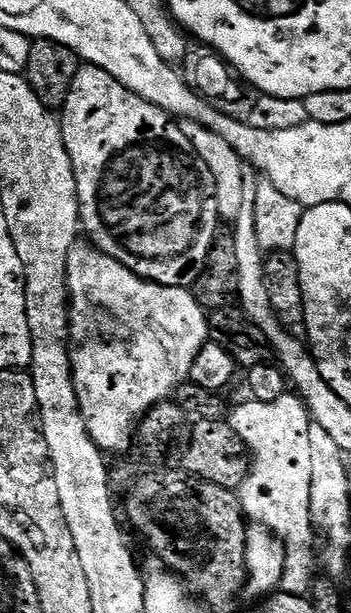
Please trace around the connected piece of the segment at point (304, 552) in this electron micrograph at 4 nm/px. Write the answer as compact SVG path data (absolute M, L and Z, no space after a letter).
M298 395L273 399L273 403L244 401L244 405L236 409L234 406L229 413L233 431L241 435L251 452L251 470L237 490L239 505L252 522L264 525L285 547L285 571L279 589L289 595L307 597L317 577L317 528L310 513L311 413Z

